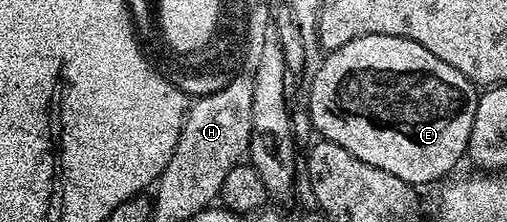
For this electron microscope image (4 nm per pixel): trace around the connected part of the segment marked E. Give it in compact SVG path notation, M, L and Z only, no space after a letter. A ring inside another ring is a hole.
M391 34L355 38L326 56L329 57L318 66L309 88L309 116L317 127L318 137L343 146L343 150L351 150L355 158L414 186L444 181L450 175L448 172L463 160L469 151L479 88L459 74L455 66L447 66L443 58L435 58L419 42Z

